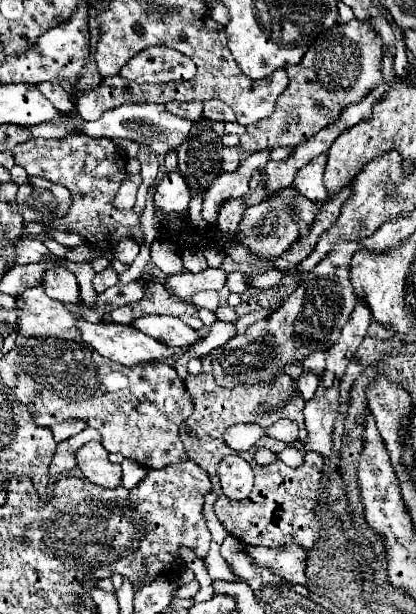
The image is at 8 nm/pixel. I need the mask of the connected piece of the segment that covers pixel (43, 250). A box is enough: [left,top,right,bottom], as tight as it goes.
[17,237,49,265]

